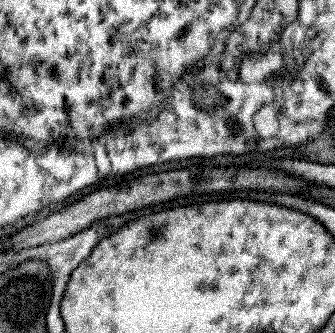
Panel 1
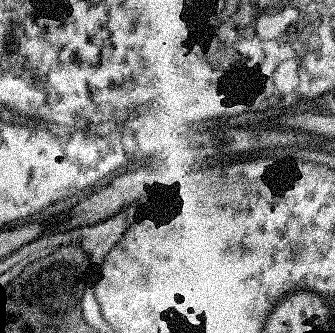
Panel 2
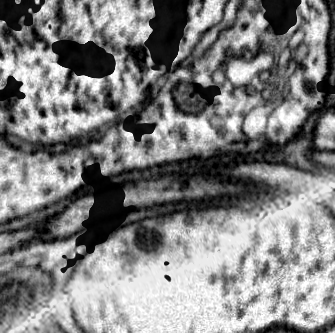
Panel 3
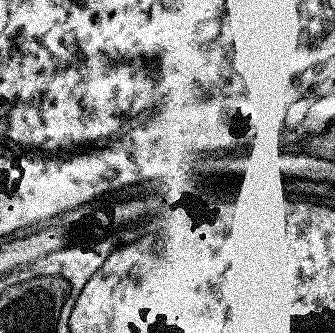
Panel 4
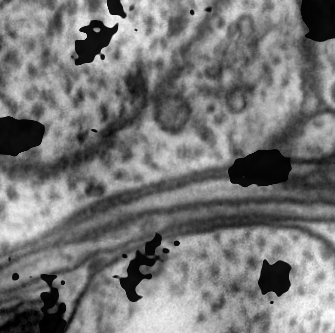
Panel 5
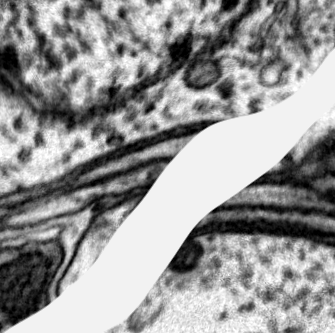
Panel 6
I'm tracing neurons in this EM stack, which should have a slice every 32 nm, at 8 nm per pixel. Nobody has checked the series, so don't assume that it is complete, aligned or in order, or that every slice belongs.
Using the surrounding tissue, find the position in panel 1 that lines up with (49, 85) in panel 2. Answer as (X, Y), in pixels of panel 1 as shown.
(26, 97)

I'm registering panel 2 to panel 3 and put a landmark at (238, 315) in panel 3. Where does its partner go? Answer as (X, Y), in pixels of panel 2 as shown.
(258, 280)

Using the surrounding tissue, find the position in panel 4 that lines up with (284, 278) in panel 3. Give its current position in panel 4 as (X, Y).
(322, 283)

